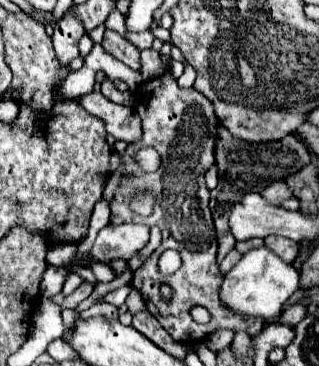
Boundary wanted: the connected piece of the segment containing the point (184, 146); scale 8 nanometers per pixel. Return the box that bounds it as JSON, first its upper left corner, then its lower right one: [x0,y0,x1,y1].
[110,56,264,342]

